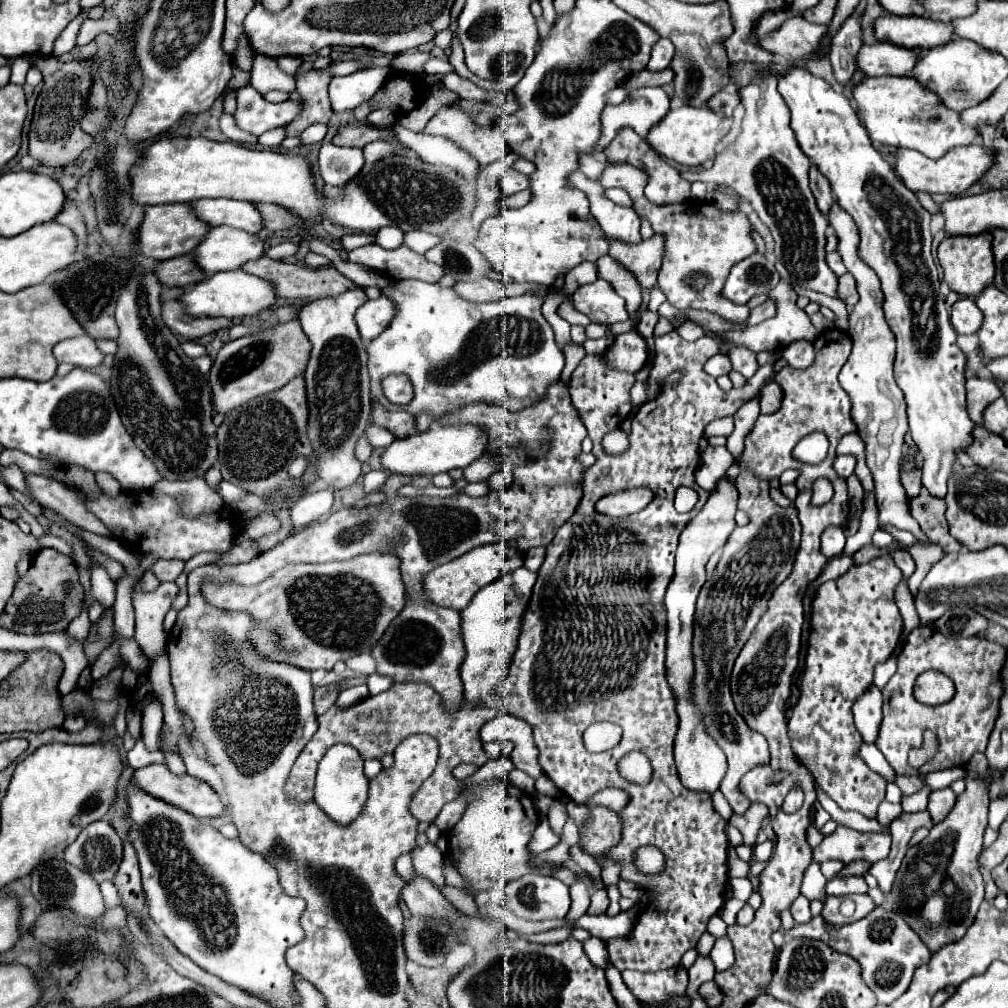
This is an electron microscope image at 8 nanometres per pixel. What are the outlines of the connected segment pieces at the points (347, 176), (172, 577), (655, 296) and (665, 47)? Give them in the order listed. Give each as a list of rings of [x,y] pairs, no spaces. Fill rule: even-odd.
[[[332,143],[322,145],[320,149],[320,173],[328,185],[344,185],[352,179],[352,175],[362,169],[364,157],[360,149],[338,147]]]
[[[158,559],[154,565],[150,565],[150,571],[154,571],[154,575],[160,581],[176,581],[176,577],[182,573],[182,569],[184,569],[184,561]]]
[[[654,285],[654,287],[650,289],[650,303],[648,303],[648,309],[650,309],[650,311],[658,311],[658,307],[660,307],[664,301],[666,301],[666,297],[662,295],[660,287]]]
[[[660,39],[656,45],[653,46],[650,60],[648,62],[648,69],[650,71],[660,71],[666,69],[672,61],[674,55],[674,45],[668,39]]]

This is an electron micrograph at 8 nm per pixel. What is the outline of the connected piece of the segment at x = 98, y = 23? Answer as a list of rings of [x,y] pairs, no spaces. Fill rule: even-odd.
[[[88,19],[80,28],[76,45],[79,47],[87,45],[102,32],[110,33],[110,35],[112,35],[112,33],[116,33],[116,27],[118,27],[118,21],[116,21],[116,19]]]

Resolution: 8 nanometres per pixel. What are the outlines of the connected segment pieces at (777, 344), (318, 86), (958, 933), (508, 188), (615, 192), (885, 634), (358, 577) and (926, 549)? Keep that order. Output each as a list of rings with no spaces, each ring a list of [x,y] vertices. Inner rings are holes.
[[[780,281],[778,287],[774,287],[774,291],[770,291],[770,299],[776,301],[776,315],[756,327],[750,327],[750,329],[742,329],[742,331],[720,331],[711,332],[711,337],[720,343],[720,353],[727,355],[731,344],[734,345],[745,345],[747,348],[755,353],[761,351],[772,351],[772,353],[778,353],[782,351],[782,347],[786,347],[788,343],[792,343],[794,339],[802,337],[802,339],[808,339],[808,341],[814,341],[818,331],[810,325],[810,319],[804,311],[798,311],[796,307],[796,293],[794,289],[786,283],[786,281]],[[792,299],[792,301],[788,301]],[[725,339],[729,344],[724,343],[722,340]]]
[[[330,65],[322,71],[308,71],[296,79],[296,92],[302,99],[302,111],[294,123],[286,127],[288,137],[298,137],[306,127],[314,123],[328,123],[332,117],[328,86],[332,79]]]
[[[966,771],[964,783],[966,783],[966,789],[962,795],[958,795],[956,805],[948,813],[948,817],[936,827],[932,827],[930,835],[922,843],[908,849],[892,887],[892,901],[896,903],[898,915],[908,915],[906,917],[908,925],[922,939],[922,943],[926,943],[930,953],[938,951],[940,947],[948,943],[962,939],[970,923],[974,923],[978,907],[984,899],[984,883],[978,871],[978,851],[982,851],[982,837],[986,829],[986,817],[988,817],[988,805],[990,805],[990,797],[988,797],[990,783],[982,783],[982,779],[978,779],[970,771]]]
[[[508,169],[508,171],[504,173],[504,181],[502,181],[502,185],[500,185],[504,197],[510,197],[510,195],[514,195],[514,193],[518,193],[518,191],[528,189],[528,187],[530,187],[528,177],[522,175],[522,173],[518,173],[518,171],[514,171],[514,169]]]
[[[606,189],[606,191],[604,191],[604,195],[606,195],[610,201],[618,203],[618,205],[632,207],[632,199],[628,197],[628,193],[626,193],[624,189]]]
[[[880,555],[864,565],[852,565],[850,571],[834,581],[826,581],[816,589],[812,601],[812,619],[810,619],[810,639],[808,655],[802,675],[800,699],[792,709],[792,719],[788,723],[788,737],[794,755],[798,761],[814,775],[816,785],[832,799],[842,811],[858,811],[868,819],[876,817],[878,805],[884,801],[886,779],[872,771],[858,755],[862,735],[854,725],[852,705],[854,701],[872,685],[872,671],[876,663],[884,663],[902,633],[902,617],[894,603],[894,589],[902,579],[894,559],[890,555]]]
[[[370,553],[360,555],[350,561],[332,561],[316,565],[288,565],[268,577],[256,587],[244,585],[214,585],[206,583],[202,587],[204,597],[222,609],[248,611],[256,621],[256,631],[252,631],[250,641],[260,655],[266,655],[272,661],[284,661],[300,669],[332,669],[336,661],[346,661],[354,655],[372,651],[378,639],[384,635],[390,621],[402,611],[406,589],[400,575],[400,559],[396,555]]]
[[[919,543],[909,547],[904,547],[904,550],[910,553],[916,564],[915,572],[908,579],[908,588],[914,596],[918,593],[918,587],[927,575],[930,567],[942,559],[945,556],[945,552],[938,545],[930,544],[928,546],[923,546]]]

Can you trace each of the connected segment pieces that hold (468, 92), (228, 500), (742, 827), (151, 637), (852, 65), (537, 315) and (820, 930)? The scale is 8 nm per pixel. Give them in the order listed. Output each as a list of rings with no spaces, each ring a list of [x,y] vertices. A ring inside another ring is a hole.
[[[448,73],[442,75],[442,85],[446,85],[450,91],[458,93],[458,97],[462,99],[470,99],[470,101],[486,101],[488,99],[488,91],[476,87],[472,81],[460,77],[458,73]]]
[[[224,479],[218,483],[216,491],[218,491],[218,495],[224,499],[226,505],[232,505],[232,503],[236,503],[236,501],[242,501],[242,499],[248,495],[248,493],[242,491],[238,485],[232,485],[232,483],[224,481]]]
[[[754,803],[754,805],[748,807],[748,811],[744,815],[732,815],[730,817],[730,823],[742,833],[746,845],[754,845],[756,835],[758,835],[758,827],[760,827],[760,823],[762,823],[762,819],[766,815],[768,815],[766,805]]]
[[[162,583],[152,593],[132,591],[132,605],[136,611],[134,639],[142,655],[146,655],[148,663],[152,663],[156,655],[160,655],[162,649],[166,647],[166,633],[162,629],[162,621],[164,615],[170,611],[170,605],[176,595],[178,595],[176,583]]]
[[[856,11],[852,13],[846,23],[840,25],[840,29],[836,31],[836,35],[832,37],[832,45],[830,45],[830,53],[828,59],[832,63],[832,71],[834,77],[840,85],[846,85],[854,71],[858,69],[856,65],[856,55],[862,47],[862,25],[860,25],[862,13]]]
[[[406,279],[390,281],[390,285],[382,289],[382,295],[392,299],[392,303],[398,307],[390,327],[368,345],[368,371],[374,399],[390,411],[408,411],[412,415],[430,411],[436,419],[440,419],[454,407],[474,401],[498,403],[510,411],[518,411],[540,401],[548,385],[552,385],[564,369],[564,355],[554,341],[550,323],[546,323],[540,311],[544,299],[534,291],[494,303],[470,303],[438,283]],[[392,373],[404,373],[412,381],[414,397],[410,403],[394,405],[384,397],[382,379]]]
[[[812,917],[808,923],[796,923],[792,929],[784,931],[786,937],[810,937],[810,939],[822,939],[826,935],[824,919],[822,917]]]

